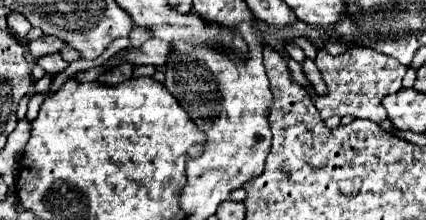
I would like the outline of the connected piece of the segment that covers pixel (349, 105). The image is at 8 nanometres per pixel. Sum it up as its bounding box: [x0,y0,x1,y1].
[305,48,407,124]

